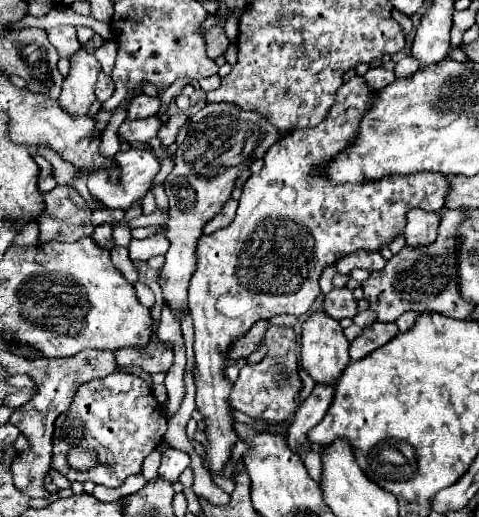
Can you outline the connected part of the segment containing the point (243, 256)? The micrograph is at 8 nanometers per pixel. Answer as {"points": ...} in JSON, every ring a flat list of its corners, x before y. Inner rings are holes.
{"points":[[356,75,344,83,338,93,328,117,312,129,294,129,286,133,276,145,264,155,264,167,260,173,250,175,242,187,242,197,234,221,218,229,212,235,202,235,196,247,196,271,188,285,188,311,194,319,194,357,196,357,196,407,206,419,208,447,206,457,210,471,220,475,224,463,230,459,230,447,238,441,232,429,230,407,226,403,232,385,224,377,224,353,226,349,244,335,256,321,272,319,274,315,304,315,312,307,320,293,318,277,326,265,334,265,340,257,358,249,378,251,382,243,390,243,404,231,406,213,412,207,426,211,440,211,448,191,448,181,440,173,416,173,412,177,382,177,380,181,334,185,324,177,324,169,360,135,360,121,374,101,374,89,368,89,364,77]]}

